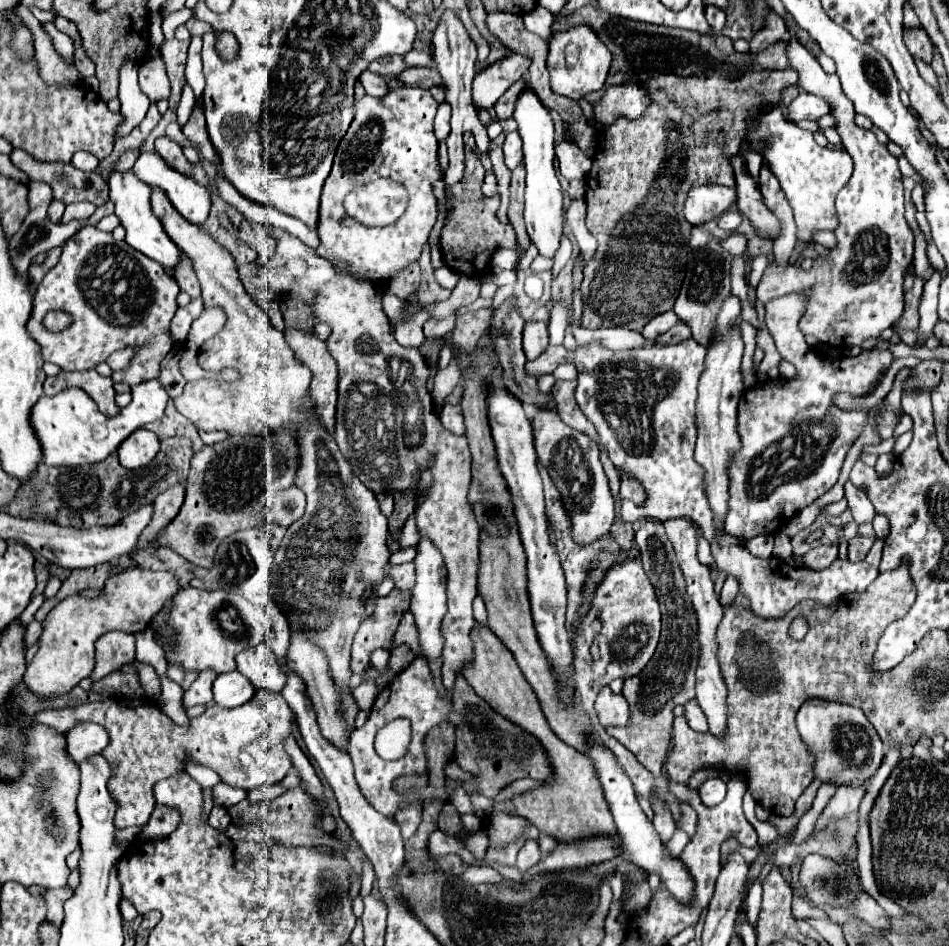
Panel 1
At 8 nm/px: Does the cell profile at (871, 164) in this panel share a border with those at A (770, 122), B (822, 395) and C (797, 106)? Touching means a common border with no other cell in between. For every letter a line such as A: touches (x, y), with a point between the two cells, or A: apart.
A: touches (843, 185)
B: touches (803, 314)
C: touches (818, 97)

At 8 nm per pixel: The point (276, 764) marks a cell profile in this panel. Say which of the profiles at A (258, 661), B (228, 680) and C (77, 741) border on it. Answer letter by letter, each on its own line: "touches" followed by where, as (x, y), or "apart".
A: touches (269, 691)
B: touches (236, 706)
C: touches (98, 725)

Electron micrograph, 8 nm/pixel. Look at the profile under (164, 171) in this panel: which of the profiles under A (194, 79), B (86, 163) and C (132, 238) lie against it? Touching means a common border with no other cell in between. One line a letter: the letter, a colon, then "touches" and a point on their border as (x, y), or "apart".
A: apart
B: apart
C: touches (140, 179)

